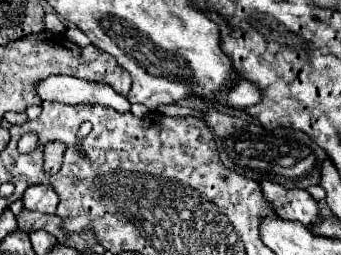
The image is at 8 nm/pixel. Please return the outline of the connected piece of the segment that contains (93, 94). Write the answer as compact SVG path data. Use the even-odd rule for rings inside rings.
M54 75L38 83L38 95L44 101L58 101L68 105L80 103L100 103L116 109L118 113L130 111L130 103L126 97L118 95L106 83L92 83L86 79L70 77L70 75Z

